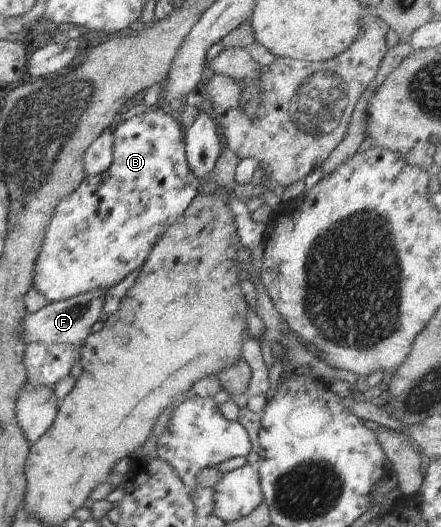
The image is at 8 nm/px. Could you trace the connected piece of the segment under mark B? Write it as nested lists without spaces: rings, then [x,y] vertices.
[[[162,109],[150,110],[142,114],[136,114],[132,118],[120,123],[118,127],[113,128],[115,139],[113,147],[113,163],[107,172],[96,174],[95,176],[86,176],[82,183],[76,188],[76,191],[63,197],[56,206],[56,211],[47,227],[38,257],[32,274],[33,285],[45,298],[47,303],[66,301],[67,299],[91,292],[94,290],[108,290],[114,285],[118,285],[122,279],[128,277],[132,271],[146,261],[149,253],[152,251],[155,243],[166,233],[166,230],[186,211],[190,202],[199,194],[200,180],[191,172],[187,162],[185,152],[185,143],[183,140],[183,126],[172,116],[166,114]]]

